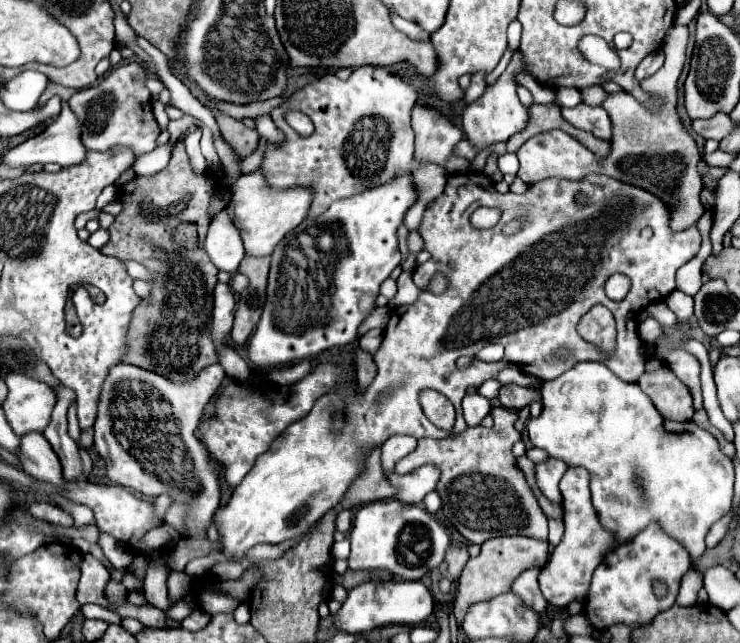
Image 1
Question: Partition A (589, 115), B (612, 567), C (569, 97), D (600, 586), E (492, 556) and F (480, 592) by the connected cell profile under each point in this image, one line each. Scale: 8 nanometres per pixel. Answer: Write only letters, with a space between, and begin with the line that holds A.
A
B D
C
E F

